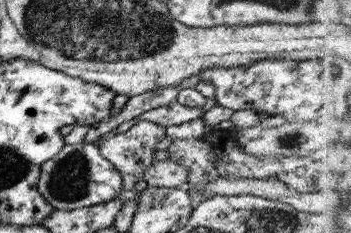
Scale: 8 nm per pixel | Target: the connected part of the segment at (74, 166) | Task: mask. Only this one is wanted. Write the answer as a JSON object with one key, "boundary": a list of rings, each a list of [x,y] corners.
{"boundary":[[[94,143],[63,144],[60,151],[45,161],[35,185],[37,192],[54,210],[78,209],[106,203],[122,193],[122,182],[114,166],[99,154]]]}

